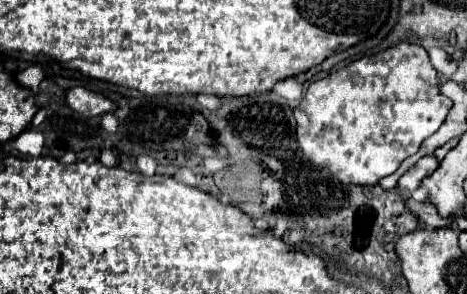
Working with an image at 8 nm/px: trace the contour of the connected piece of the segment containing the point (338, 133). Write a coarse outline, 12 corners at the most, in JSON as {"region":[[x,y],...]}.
{"region":[[399,43],[309,85],[307,161],[375,185],[451,101]]}

